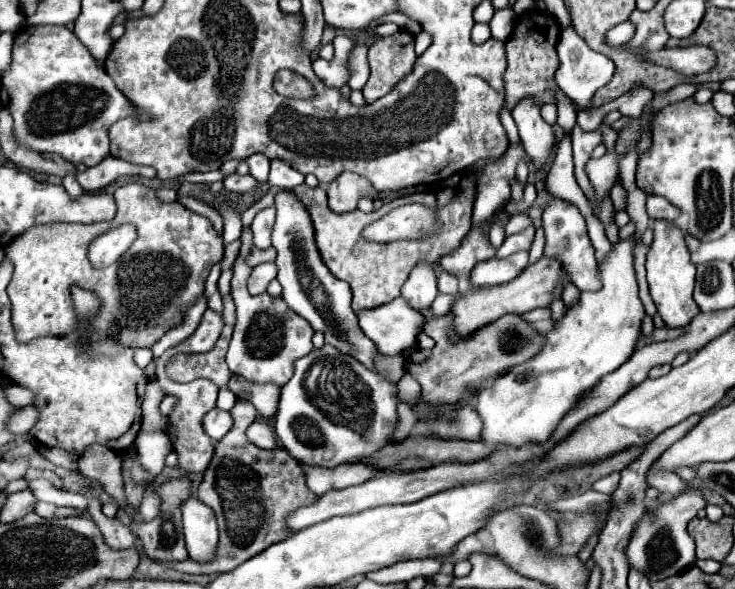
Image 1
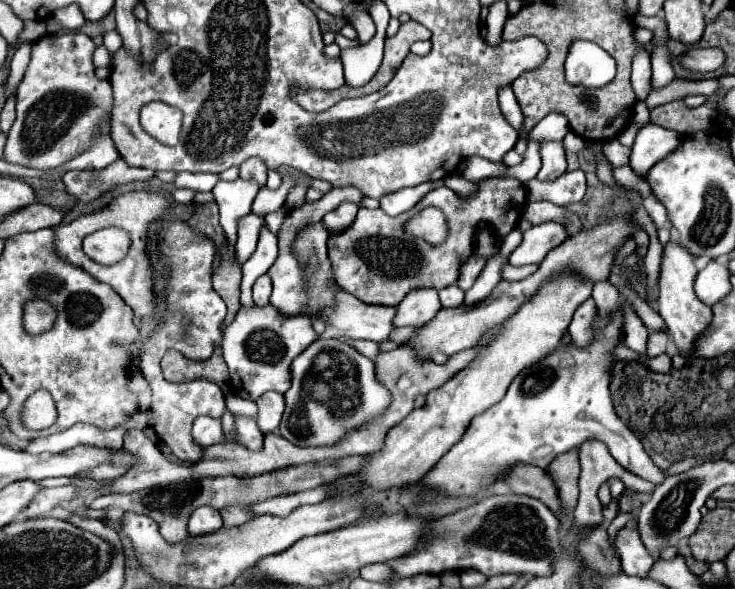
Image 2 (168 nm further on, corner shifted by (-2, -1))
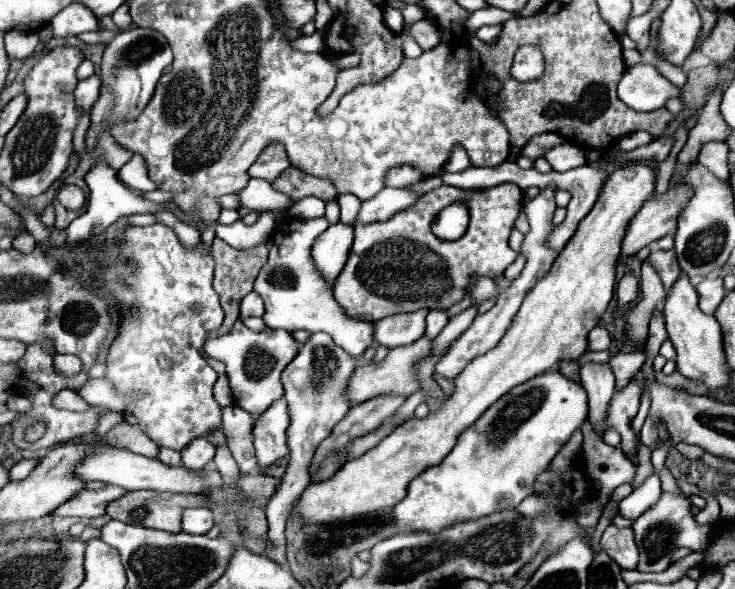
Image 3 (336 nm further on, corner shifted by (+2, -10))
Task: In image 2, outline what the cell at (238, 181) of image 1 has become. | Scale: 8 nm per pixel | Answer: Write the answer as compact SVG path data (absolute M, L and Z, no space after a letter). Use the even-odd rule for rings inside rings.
M251 158L251 160L247 160L247 162L241 164L239 178L243 178L243 180L253 180L253 182L257 182L259 186L265 186L267 166L263 166L263 162L259 162L259 158Z

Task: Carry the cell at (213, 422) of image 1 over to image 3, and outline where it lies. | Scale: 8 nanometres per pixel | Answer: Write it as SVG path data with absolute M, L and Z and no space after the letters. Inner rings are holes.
M197 437L193 439L183 451L181 451L181 461L183 467L191 471L199 471L211 463L215 457L215 445L207 437Z

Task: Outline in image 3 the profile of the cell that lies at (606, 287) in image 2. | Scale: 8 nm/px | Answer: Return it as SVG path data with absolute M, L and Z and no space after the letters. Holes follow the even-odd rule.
M597 325L587 337L587 351L605 351L611 345L611 337L605 327Z

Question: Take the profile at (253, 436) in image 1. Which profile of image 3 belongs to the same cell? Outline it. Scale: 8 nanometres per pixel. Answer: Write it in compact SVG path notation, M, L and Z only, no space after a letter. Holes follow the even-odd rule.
M237 405L223 407L223 433L227 435L227 445L241 473L255 471L255 449L251 443L253 419L247 411Z

